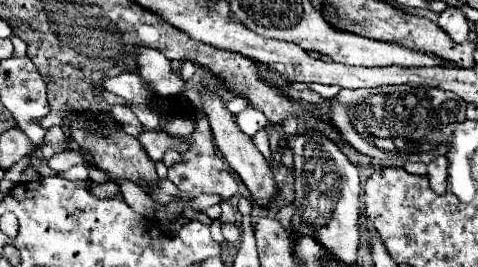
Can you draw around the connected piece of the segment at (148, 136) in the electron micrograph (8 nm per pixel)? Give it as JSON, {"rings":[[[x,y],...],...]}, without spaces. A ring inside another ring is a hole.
{"rings":[[[143,131],[139,135],[139,141],[141,141],[143,149],[147,151],[149,159],[153,159],[153,161],[161,161],[163,153],[167,149],[175,147],[176,151],[182,153],[189,147],[189,139],[187,137],[167,135],[165,131]]]}

